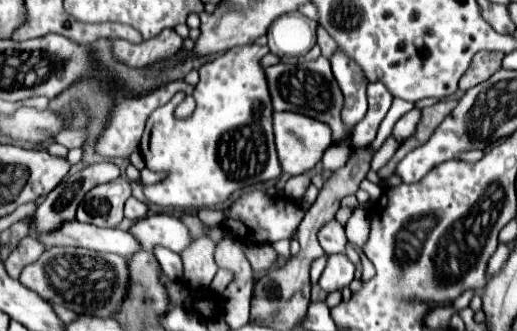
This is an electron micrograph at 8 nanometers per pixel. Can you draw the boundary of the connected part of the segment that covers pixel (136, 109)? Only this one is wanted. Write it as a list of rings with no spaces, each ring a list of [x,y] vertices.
[[[173,81],[169,85],[163,85],[159,87],[157,91],[145,95],[145,97],[135,97],[135,99],[117,99],[115,101],[115,109],[111,113],[111,121],[107,125],[107,129],[103,131],[101,139],[97,141],[97,151],[107,157],[107,159],[113,159],[113,157],[129,157],[131,153],[135,153],[139,149],[139,141],[141,141],[141,135],[143,135],[143,129],[145,129],[145,121],[147,117],[161,105],[165,105],[177,91],[185,91],[187,95],[193,93],[193,87],[183,83],[183,81]]]

